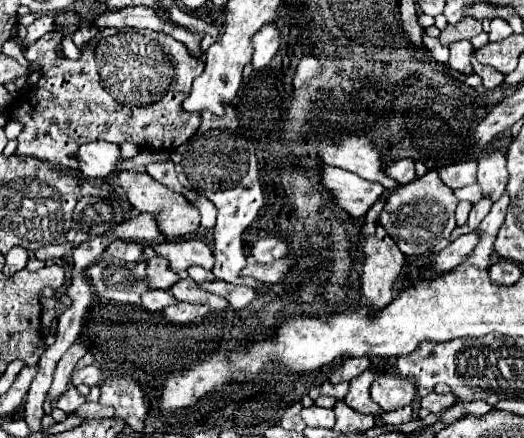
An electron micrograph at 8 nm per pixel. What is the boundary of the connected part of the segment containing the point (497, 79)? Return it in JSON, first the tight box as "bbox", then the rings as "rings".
{"bbox":[471,55,504,89],"rings":[[[474,55],[471,56],[471,65],[476,74],[483,80],[483,86],[487,89],[494,89],[504,80],[504,75],[496,71],[493,67],[487,67],[478,63]]]}

